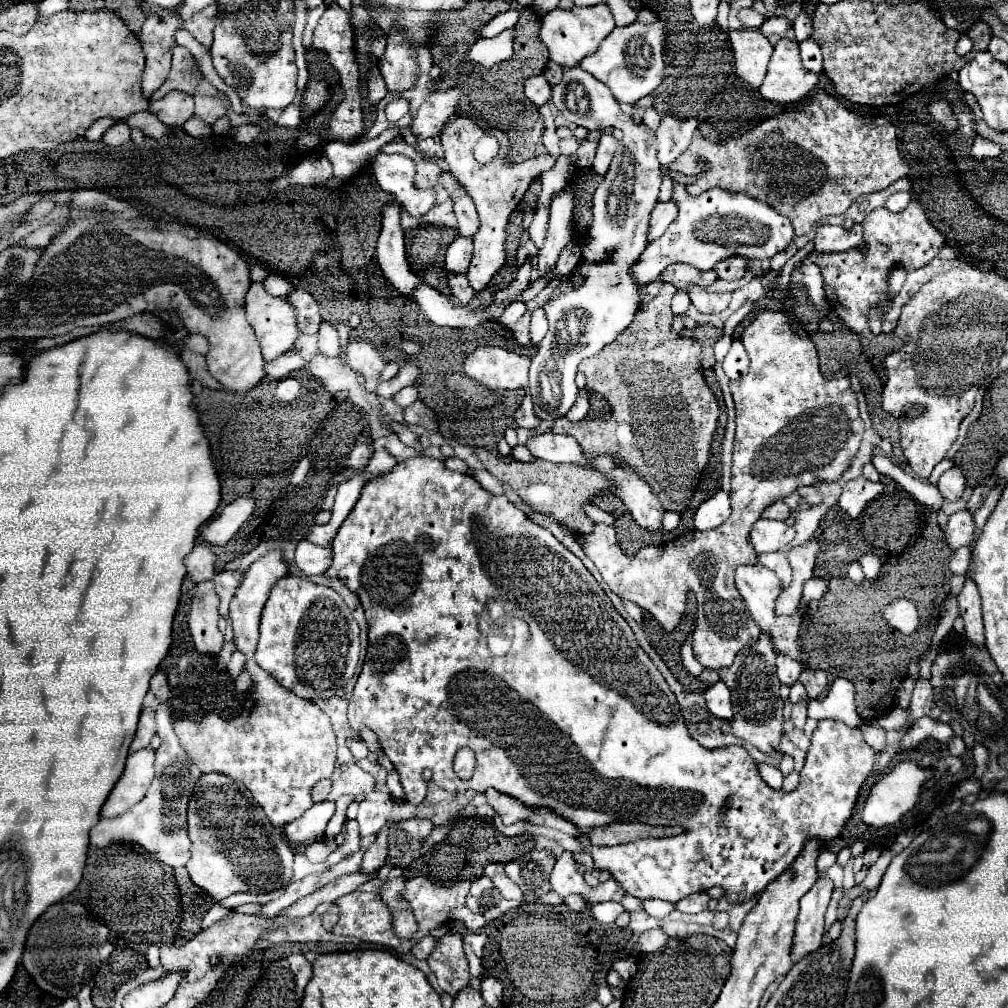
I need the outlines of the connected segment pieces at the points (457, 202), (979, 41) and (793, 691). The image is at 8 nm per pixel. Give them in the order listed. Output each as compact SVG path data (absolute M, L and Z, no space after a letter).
M442 171L440 179L442 179L442 187L450 193L450 197L454 201L454 215L458 219L460 235L472 237L478 229L478 215L476 215L476 207L472 203L472 197L468 195L468 191L460 185L460 181L452 173Z
M982 21L974 23L974 27L970 27L964 35L970 37L970 41L974 43L974 51L972 51L972 53L976 53L976 51L984 51L984 49L988 47L988 41L992 39L990 27L988 27L986 23L982 23Z
M796 681L792 687L790 687L790 701L796 705L796 703L802 703L802 701L806 701L806 703L810 703L812 699L808 697L808 693L806 693L806 689L804 689L804 685L800 683L800 681Z

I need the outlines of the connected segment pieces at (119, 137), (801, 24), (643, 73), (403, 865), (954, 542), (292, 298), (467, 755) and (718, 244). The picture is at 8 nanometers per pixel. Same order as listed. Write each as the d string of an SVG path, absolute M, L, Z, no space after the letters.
M114 123L106 133L104 133L104 137L102 137L102 141L106 143L106 145L124 145L124 143L128 143L130 141L130 127L128 125L124 125L124 123Z
M800 13L798 17L796 17L796 21L794 21L794 33L796 33L796 41L800 43L800 41L804 41L804 39L808 39L810 37L810 33L812 33L812 21L810 21L810 17L808 17L808 13Z
M656 21L654 25L630 23L624 27L616 27L598 47L596 53L584 57L580 67L602 81L618 103L634 105L638 99L650 95L664 79L664 25Z
M406 819L388 831L388 859L394 859L400 869L408 869L422 851L424 841L430 837L434 823L430 819Z
M958 511L950 515L946 527L942 529L942 543L950 549L960 549L964 545L970 545L974 533L974 519L968 511Z
M294 289L284 299L294 307L298 319L298 331L304 335L316 335L322 323L322 311L312 293L304 289Z
M460 749L454 757L454 769L460 779L468 781L472 777L472 769L474 769L474 753L470 749Z
M674 181L672 201L678 205L678 217L668 225L662 237L648 243L640 255L640 261L636 261L630 269L630 275L640 287L654 281L672 263L688 263L700 271L708 271L718 261L732 255L742 255L748 259L772 259L794 239L792 223L784 215L742 193L734 195L714 187L698 197L692 197L684 183Z

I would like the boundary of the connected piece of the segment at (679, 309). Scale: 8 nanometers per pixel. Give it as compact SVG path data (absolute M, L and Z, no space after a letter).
M678 291L678 293L674 295L674 299L672 299L672 311L674 311L674 313L684 313L684 311L688 309L688 305L690 305L688 293L686 293L686 291Z

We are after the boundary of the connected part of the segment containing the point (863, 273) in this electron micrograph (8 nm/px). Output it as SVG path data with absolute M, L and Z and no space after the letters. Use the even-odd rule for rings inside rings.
M912 199L908 207L900 213L892 213L886 207L878 207L872 213L866 215L862 221L864 227L864 249L854 247L842 253L810 253L812 261L820 267L824 275L824 287L830 305L838 313L838 317L858 335L872 337L866 317L872 305L884 303L884 309L890 307L890 295L886 287L888 271L892 265L902 263L906 269L916 269L926 265L930 259L934 259L942 245L944 237L932 227L928 221L922 203L918 199Z

